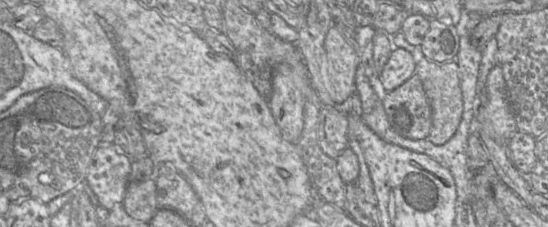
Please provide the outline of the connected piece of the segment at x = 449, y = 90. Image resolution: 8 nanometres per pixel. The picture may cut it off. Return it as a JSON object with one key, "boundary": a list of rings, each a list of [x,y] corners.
{"boundary":[[[423,57],[417,63],[415,73],[422,81],[432,109],[432,127],[427,140],[435,145],[443,145],[455,134],[463,114],[458,64],[456,61],[436,63]]]}

